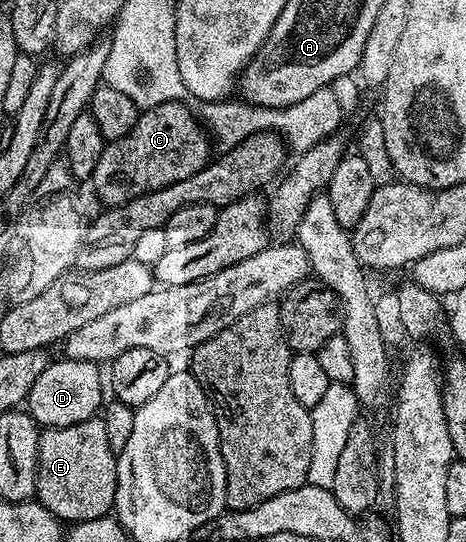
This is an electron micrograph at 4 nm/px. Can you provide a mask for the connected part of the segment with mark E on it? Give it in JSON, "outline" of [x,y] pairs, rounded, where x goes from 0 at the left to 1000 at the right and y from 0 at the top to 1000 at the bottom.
{"outline":[[[208,768],[193,775],[176,775],[167,782],[150,782],[150,790],[88,792],[86,810],[82,812],[82,871],[77,873],[75,924],[90,928],[118,956],[127,956],[131,965],[137,967],[161,967],[225,954],[249,930],[249,849],[251,839],[236,827],[236,812],[227,812],[227,782],[221,769]]]}

